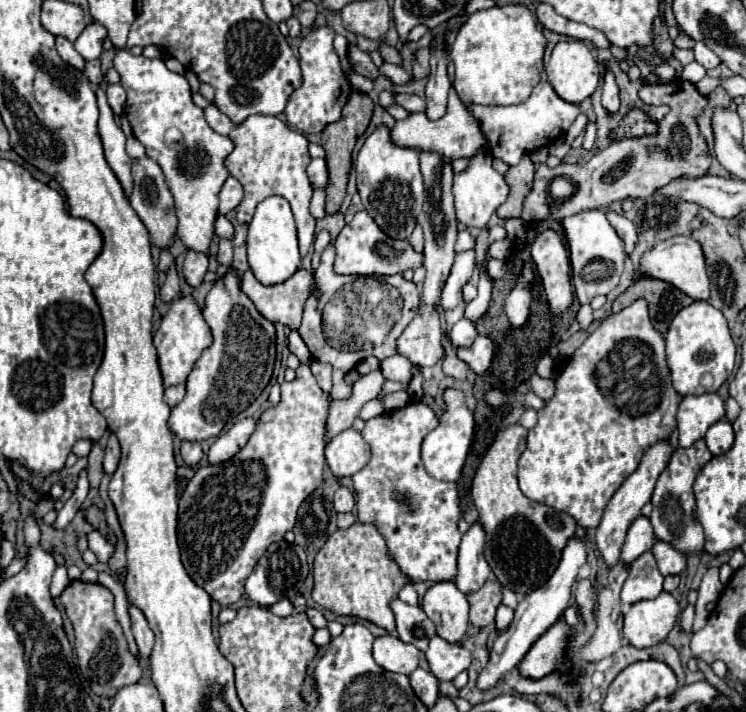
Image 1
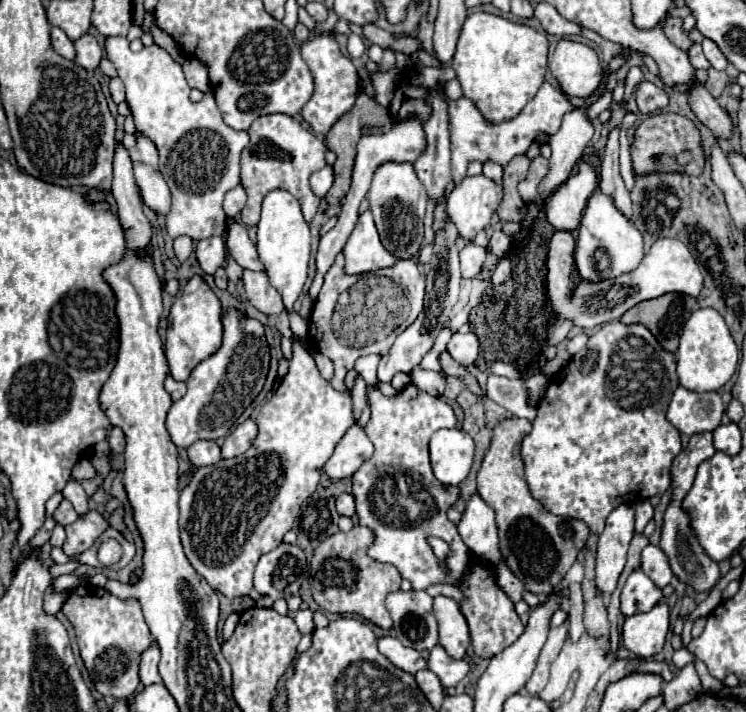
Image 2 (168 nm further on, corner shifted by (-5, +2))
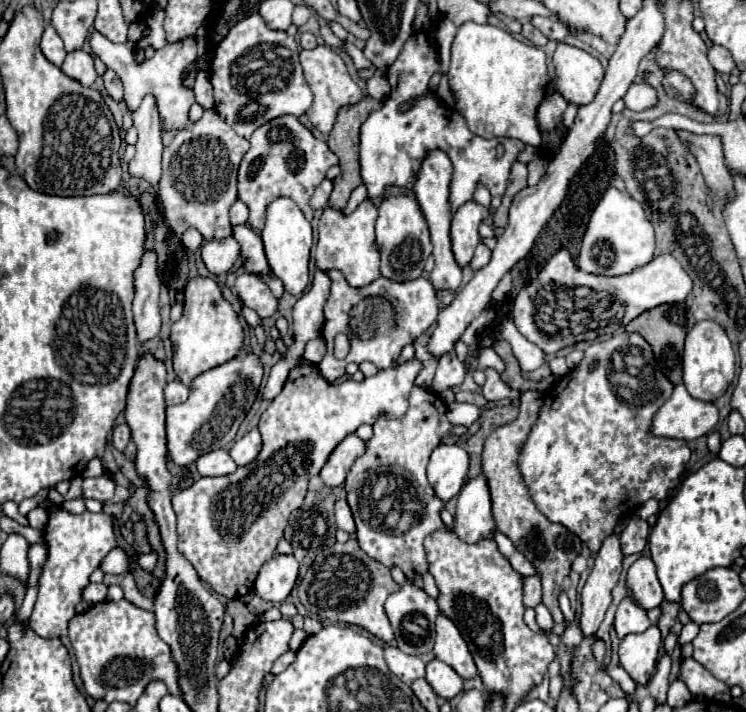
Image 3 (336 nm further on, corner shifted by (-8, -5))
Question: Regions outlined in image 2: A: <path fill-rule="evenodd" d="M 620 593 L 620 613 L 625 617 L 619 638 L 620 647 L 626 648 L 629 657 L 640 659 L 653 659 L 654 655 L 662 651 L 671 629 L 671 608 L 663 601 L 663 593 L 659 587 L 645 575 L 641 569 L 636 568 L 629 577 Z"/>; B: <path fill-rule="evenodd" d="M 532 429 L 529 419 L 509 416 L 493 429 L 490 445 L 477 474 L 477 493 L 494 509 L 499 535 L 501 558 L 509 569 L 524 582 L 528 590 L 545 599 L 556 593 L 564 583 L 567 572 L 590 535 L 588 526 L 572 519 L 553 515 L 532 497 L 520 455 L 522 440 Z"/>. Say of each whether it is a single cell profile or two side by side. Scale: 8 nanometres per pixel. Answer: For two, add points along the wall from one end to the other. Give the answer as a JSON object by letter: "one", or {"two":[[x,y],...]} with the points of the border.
{"A":{"two":[[662,601],[658,601],[646,612],[638,612],[625,618]]},"B":"one"}

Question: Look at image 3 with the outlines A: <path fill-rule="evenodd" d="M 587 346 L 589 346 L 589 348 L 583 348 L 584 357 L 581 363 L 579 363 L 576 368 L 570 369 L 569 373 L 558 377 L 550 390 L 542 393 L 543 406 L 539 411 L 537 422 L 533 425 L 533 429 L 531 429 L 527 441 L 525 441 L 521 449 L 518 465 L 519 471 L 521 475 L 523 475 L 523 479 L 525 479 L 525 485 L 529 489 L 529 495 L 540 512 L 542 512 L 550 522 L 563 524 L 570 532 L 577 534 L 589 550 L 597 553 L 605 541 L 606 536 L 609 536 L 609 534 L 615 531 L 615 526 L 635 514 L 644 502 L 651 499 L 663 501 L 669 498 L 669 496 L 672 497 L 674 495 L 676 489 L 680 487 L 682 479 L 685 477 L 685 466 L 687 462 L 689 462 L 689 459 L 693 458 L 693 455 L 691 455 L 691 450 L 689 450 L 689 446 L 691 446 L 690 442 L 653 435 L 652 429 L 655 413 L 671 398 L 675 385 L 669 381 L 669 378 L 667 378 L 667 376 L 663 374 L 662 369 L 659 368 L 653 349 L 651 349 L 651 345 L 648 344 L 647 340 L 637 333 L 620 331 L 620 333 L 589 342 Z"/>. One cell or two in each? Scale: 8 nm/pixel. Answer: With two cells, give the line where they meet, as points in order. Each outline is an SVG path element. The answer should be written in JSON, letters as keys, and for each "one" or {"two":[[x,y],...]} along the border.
{"A":"one"}

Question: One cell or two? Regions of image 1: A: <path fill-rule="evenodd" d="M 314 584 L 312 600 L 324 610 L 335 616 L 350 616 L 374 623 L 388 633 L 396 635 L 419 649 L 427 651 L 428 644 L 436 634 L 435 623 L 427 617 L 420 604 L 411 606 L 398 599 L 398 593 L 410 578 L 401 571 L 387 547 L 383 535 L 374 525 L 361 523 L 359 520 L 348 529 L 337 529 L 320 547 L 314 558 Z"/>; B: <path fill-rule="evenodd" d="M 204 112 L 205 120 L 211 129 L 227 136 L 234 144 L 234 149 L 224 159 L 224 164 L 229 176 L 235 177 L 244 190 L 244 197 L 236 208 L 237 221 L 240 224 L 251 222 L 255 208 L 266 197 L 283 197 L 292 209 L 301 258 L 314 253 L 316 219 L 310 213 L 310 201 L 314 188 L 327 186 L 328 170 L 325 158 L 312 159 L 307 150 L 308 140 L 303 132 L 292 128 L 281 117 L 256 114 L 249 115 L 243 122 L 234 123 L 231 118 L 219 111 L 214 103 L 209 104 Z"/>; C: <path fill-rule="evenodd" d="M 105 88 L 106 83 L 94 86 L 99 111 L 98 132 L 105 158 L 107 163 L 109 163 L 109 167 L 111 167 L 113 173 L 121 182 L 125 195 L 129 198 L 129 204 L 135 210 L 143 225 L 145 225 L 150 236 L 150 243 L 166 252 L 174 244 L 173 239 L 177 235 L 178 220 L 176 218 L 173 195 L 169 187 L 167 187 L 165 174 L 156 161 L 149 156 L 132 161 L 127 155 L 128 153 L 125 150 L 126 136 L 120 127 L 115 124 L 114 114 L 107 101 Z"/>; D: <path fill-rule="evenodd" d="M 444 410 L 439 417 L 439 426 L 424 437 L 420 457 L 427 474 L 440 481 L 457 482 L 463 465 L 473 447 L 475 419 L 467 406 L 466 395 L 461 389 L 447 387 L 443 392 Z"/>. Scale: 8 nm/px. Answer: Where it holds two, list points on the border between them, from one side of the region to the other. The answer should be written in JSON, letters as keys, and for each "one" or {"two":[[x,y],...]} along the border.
{"A":{"two":[[397,598],[390,604],[395,620],[395,632]]},"B":{"two":[[311,157],[305,171],[308,181],[313,188]]},"C":{"two":[[132,161],[130,166],[132,187],[128,195]]},"D":"one"}

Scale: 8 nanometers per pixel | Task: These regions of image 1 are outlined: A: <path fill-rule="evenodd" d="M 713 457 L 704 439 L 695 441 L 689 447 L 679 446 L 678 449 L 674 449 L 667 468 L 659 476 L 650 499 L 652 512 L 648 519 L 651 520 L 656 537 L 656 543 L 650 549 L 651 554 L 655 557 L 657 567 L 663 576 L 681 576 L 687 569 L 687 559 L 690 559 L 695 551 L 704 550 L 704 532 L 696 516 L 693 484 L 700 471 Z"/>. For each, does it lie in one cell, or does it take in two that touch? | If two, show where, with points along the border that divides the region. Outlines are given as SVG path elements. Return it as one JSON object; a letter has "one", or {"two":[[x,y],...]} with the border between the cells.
{"A":{"two":[[656,540],[671,542],[690,555]]}}

